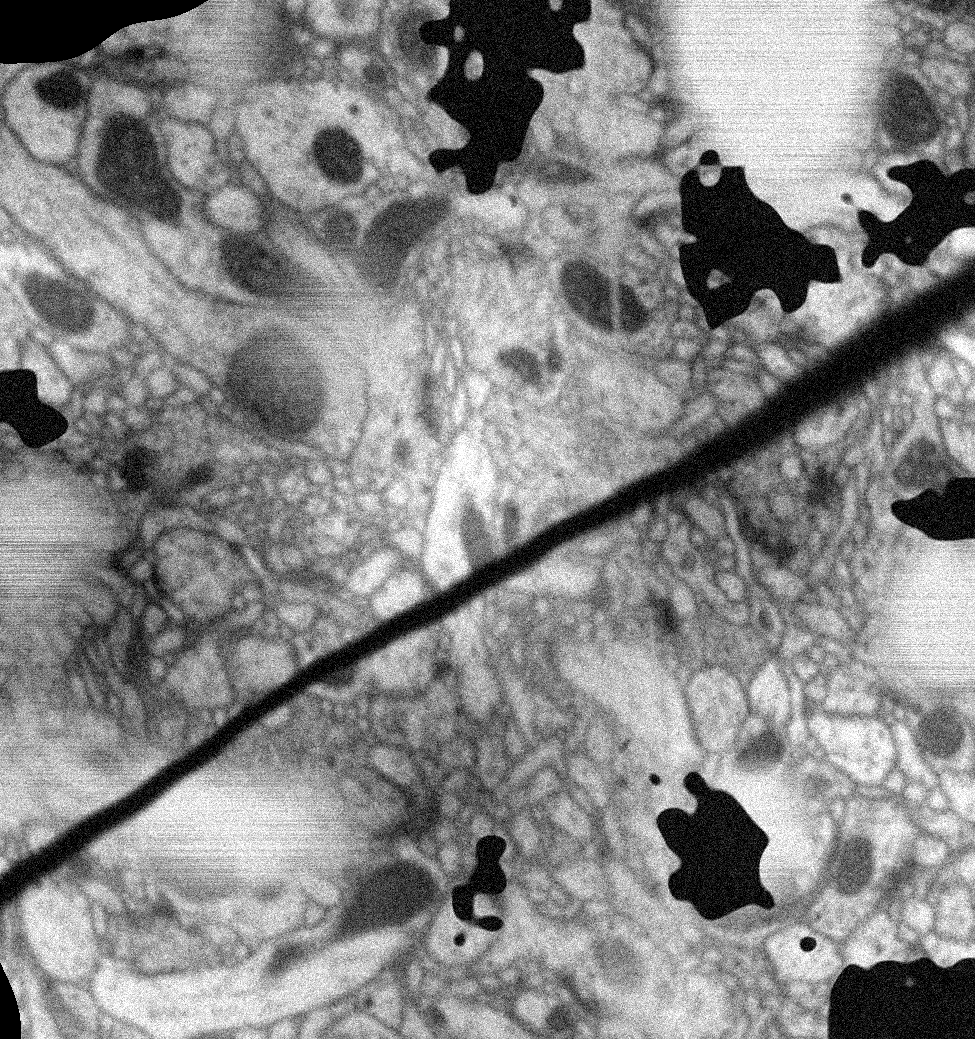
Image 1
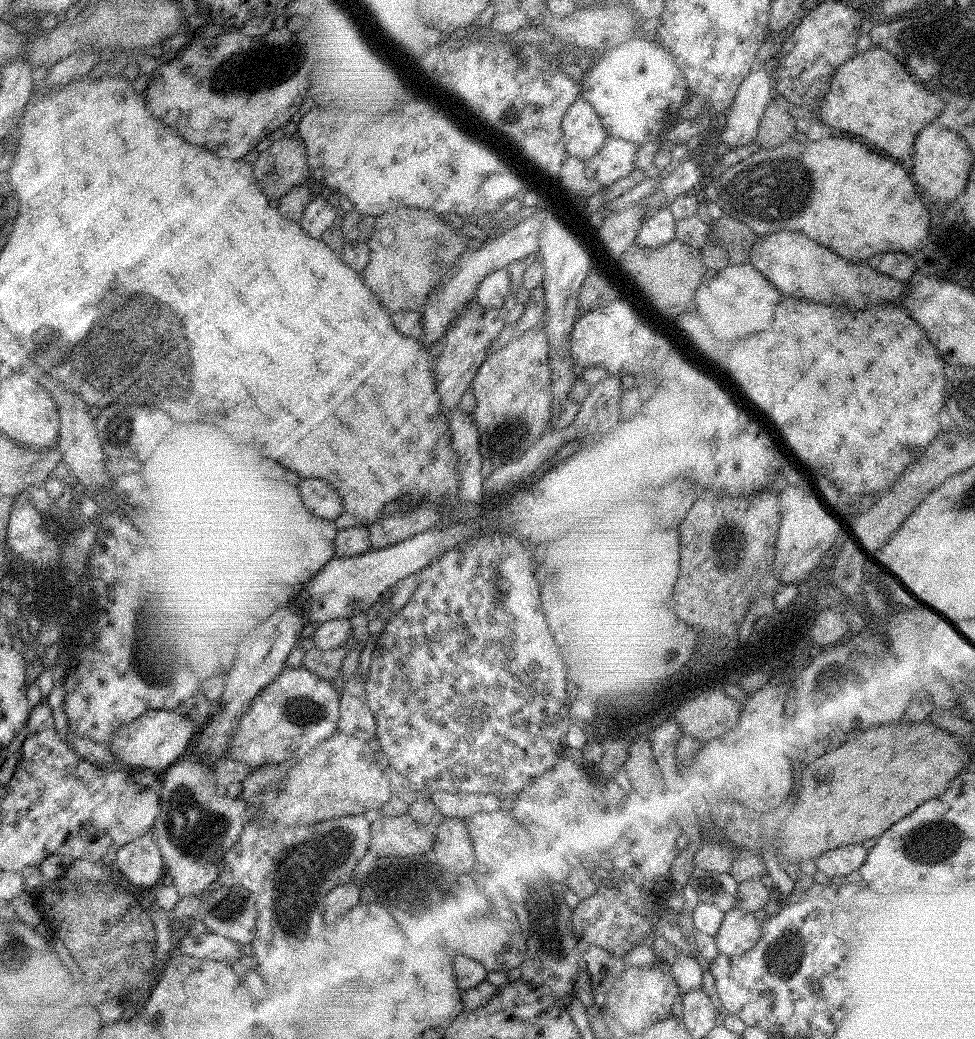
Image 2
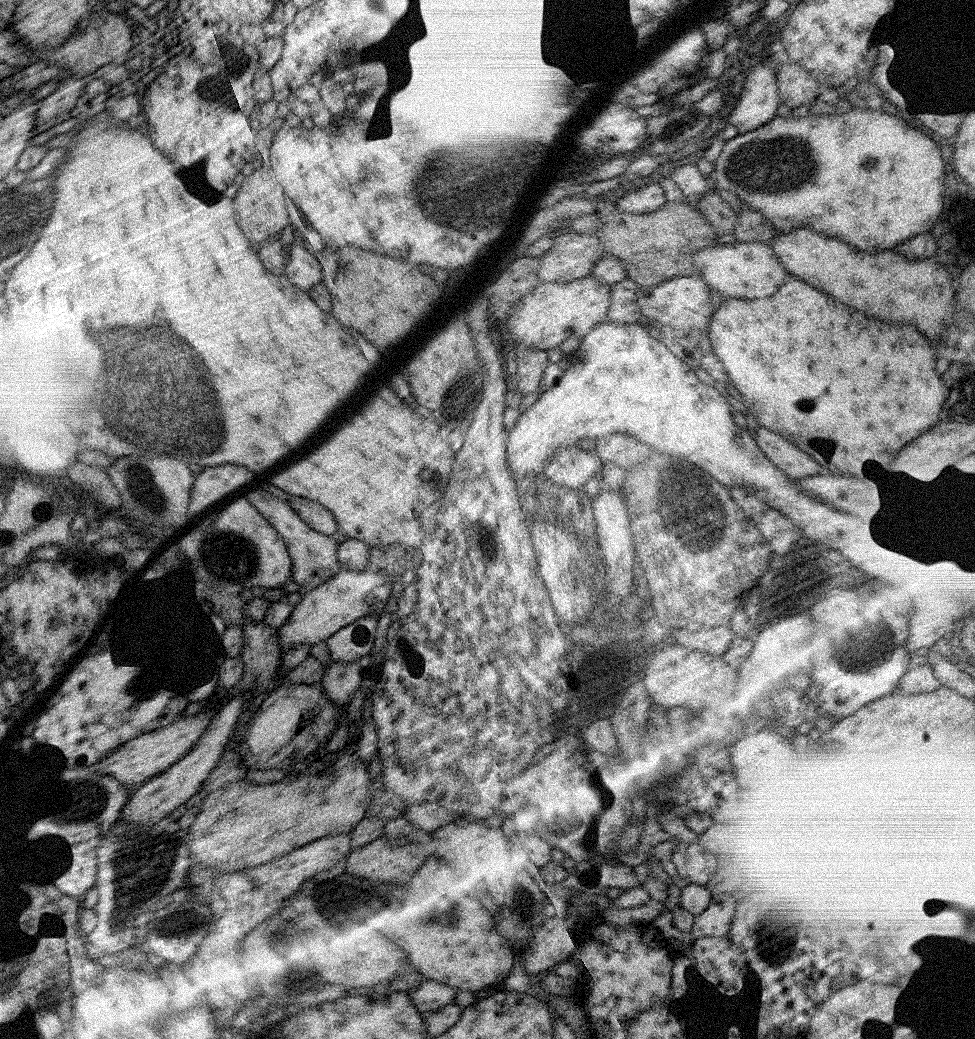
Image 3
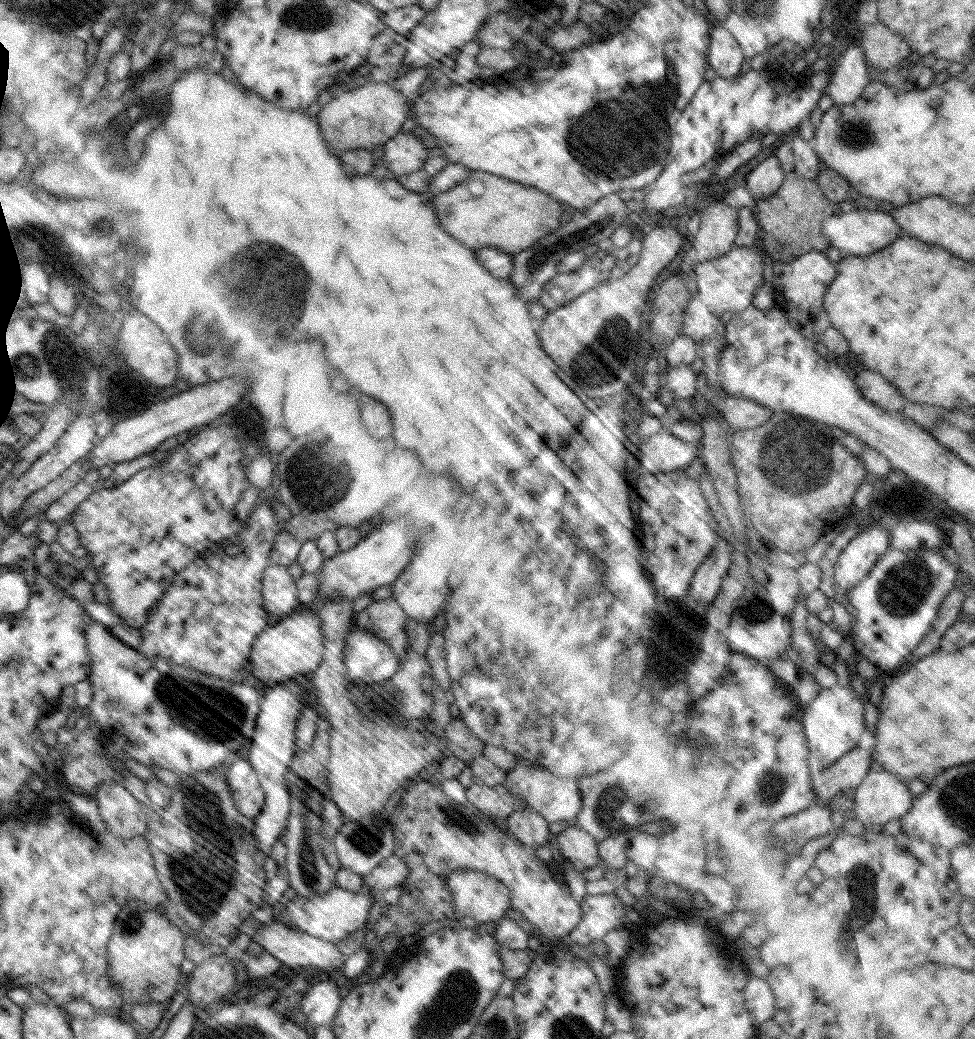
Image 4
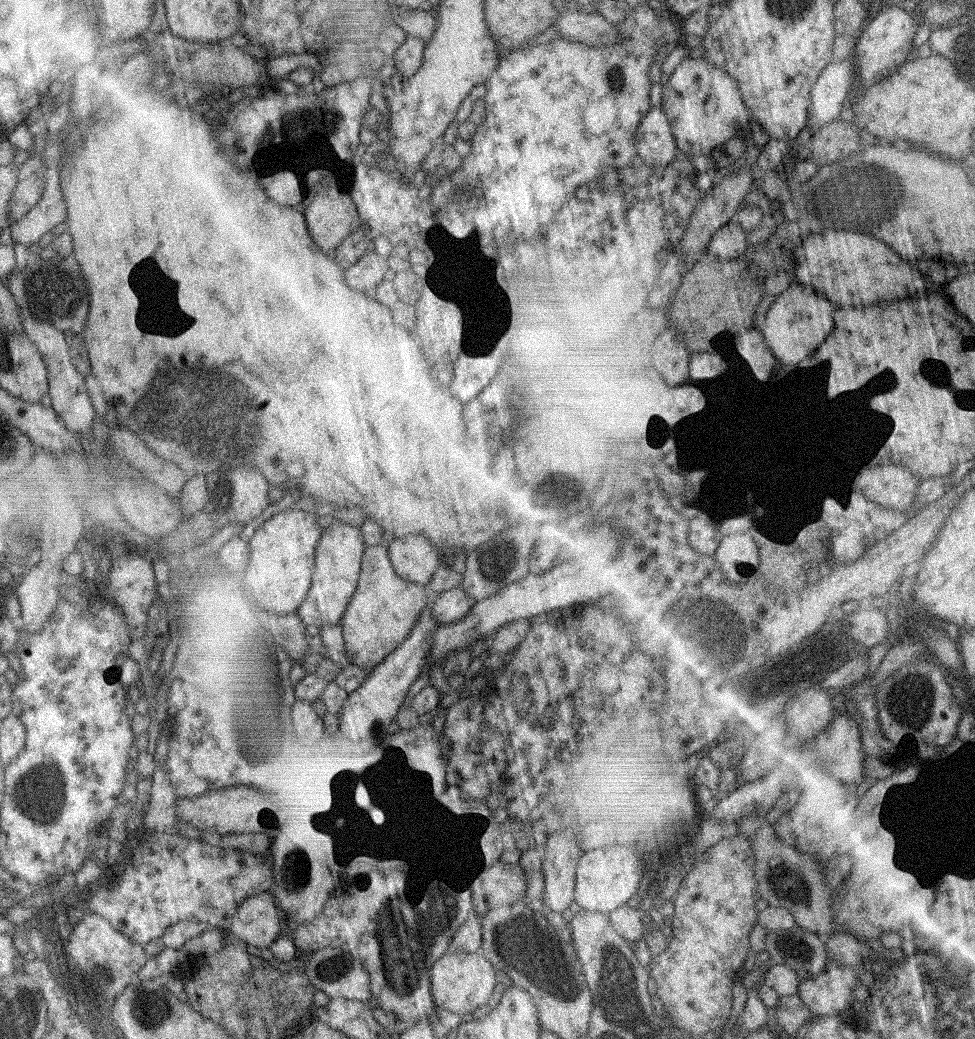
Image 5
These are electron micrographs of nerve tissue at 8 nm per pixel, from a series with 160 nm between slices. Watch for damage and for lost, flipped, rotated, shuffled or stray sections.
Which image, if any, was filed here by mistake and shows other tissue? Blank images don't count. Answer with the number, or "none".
1

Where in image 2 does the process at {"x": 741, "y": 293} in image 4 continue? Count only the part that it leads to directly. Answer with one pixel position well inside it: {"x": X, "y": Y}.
{"x": 630, "y": 337}

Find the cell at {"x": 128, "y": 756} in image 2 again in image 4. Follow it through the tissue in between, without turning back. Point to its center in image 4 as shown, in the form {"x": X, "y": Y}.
{"x": 295, "y": 648}

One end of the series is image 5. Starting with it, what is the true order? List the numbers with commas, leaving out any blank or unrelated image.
5, 2, 3, 4

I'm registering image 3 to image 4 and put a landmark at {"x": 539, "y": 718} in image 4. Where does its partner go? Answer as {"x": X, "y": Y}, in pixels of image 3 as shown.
{"x": 461, "y": 768}

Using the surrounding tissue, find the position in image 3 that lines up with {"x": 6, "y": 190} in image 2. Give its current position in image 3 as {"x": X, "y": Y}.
{"x": 26, "y": 199}

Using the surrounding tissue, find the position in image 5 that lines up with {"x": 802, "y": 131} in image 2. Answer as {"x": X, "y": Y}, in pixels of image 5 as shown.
{"x": 866, "y": 136}

